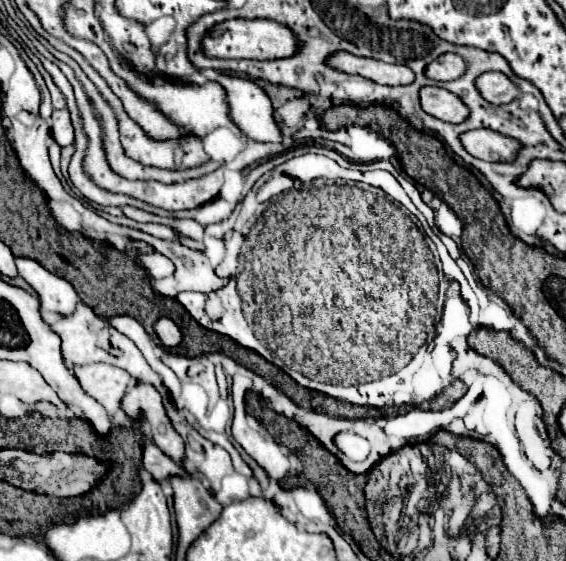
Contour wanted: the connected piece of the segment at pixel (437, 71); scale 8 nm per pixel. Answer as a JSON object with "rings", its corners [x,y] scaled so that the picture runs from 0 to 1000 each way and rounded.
{"rings":[[[783,96],[751,121],[751,135],[761,143],[804,143],[822,128],[822,111],[807,96]]]}

